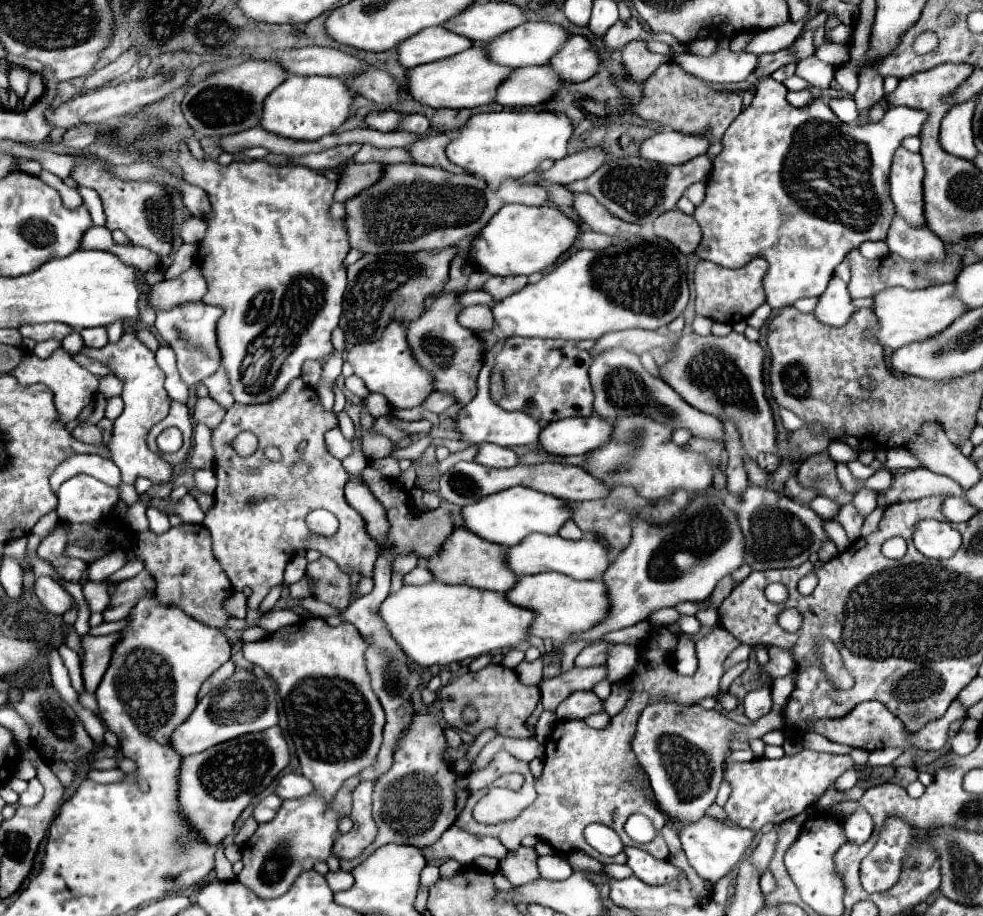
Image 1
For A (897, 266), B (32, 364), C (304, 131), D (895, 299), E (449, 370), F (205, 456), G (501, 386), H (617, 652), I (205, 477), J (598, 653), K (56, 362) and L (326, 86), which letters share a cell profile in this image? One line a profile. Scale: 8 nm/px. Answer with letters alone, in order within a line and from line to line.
A
B K
C L
D
E
F
G
H
I
J

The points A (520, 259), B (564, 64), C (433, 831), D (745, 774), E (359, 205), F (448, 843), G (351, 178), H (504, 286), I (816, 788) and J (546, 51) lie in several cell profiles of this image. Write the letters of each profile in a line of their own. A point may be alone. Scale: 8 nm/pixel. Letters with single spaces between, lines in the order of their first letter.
A
B
C
D I
E
F
G
H
J

